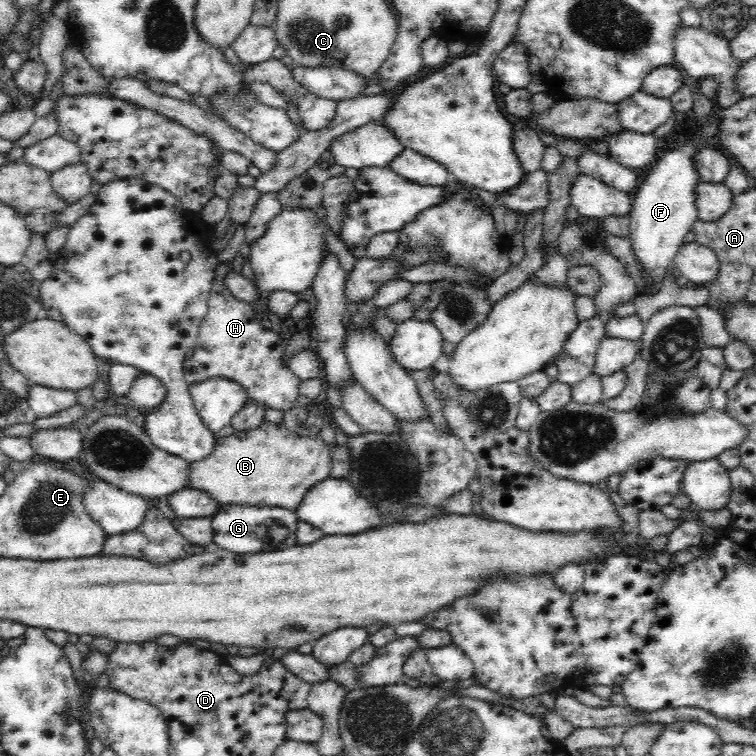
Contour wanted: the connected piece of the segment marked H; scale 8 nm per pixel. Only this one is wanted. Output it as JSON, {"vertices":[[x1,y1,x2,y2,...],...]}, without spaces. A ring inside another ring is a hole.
{"vertices":[[219,263,209,294,208,310,193,348,194,354,183,364,184,378,189,385,211,378,232,379,244,387,248,399,263,404,267,409,288,411,299,396,301,380,283,365,284,346,280,335,263,327,250,303,234,298,224,285,228,270,225,263]]}

